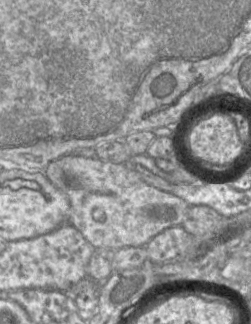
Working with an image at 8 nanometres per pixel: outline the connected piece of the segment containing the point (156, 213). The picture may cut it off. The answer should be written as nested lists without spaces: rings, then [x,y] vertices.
[[[63,156],[52,161],[44,170],[44,174],[67,196],[70,203],[69,224],[75,227],[95,249],[143,247],[163,230],[181,226],[190,207],[182,198],[148,185],[130,168],[130,162],[112,163],[96,157]]]

